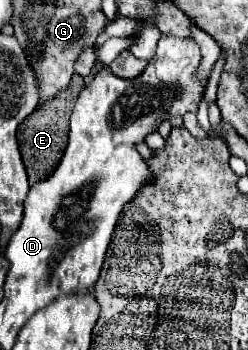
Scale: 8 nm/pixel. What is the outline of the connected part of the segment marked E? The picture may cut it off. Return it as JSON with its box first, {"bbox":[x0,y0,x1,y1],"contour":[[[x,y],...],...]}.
{"bbox":[18,75,84,185],"contour":[[[74,75],[68,89],[58,93],[54,99],[40,103],[32,115],[28,115],[20,127],[18,127],[18,143],[20,143],[20,153],[24,159],[24,167],[30,179],[30,185],[34,185],[36,181],[48,177],[56,165],[60,163],[60,157],[64,153],[66,141],[68,141],[68,119],[72,113],[72,105],[76,101],[76,97],[80,95],[80,91],[84,89],[84,79],[80,75]]]}

